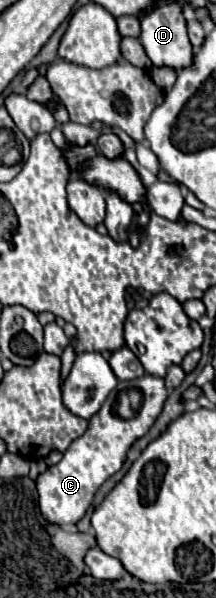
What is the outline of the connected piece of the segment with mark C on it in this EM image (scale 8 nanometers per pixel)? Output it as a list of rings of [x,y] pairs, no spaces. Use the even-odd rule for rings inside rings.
[[[147,373],[133,381],[119,381],[119,385],[107,397],[99,413],[89,419],[89,429],[85,431],[85,435],[75,439],[73,445],[69,445],[69,449],[63,453],[63,459],[57,465],[49,467],[37,479],[39,507],[43,517],[49,523],[75,525],[83,517],[83,513],[87,511],[87,507],[95,497],[95,491],[103,485],[105,479],[109,479],[113,473],[121,469],[131,443],[149,431],[149,427],[161,413],[165,399],[167,399],[167,389],[161,377],[153,377]],[[127,389],[141,393],[141,407],[129,419],[123,419],[121,415],[117,415],[117,399],[119,399],[119,393]]]

